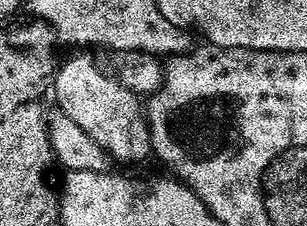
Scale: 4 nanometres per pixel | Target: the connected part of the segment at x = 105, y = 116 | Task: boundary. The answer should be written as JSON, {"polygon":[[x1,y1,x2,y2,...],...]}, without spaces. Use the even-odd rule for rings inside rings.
{"polygon":[[72,56,65,64,63,61,50,85,51,91,56,91,55,107,64,112,66,118,82,126,82,130,86,130,86,134,90,134,90,138,94,138,113,161,136,164,152,152,146,108,133,89,122,86,119,79,109,76,88,56]]}

